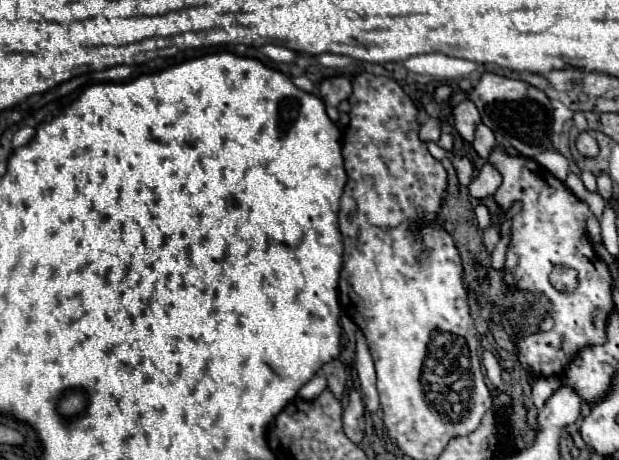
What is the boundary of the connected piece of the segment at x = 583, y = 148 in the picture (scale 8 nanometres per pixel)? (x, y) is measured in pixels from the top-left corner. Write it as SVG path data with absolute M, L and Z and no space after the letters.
M581 132L577 136L575 146L577 146L579 154L585 156L585 158L597 158L599 156L599 144L597 144L597 140L589 132Z

